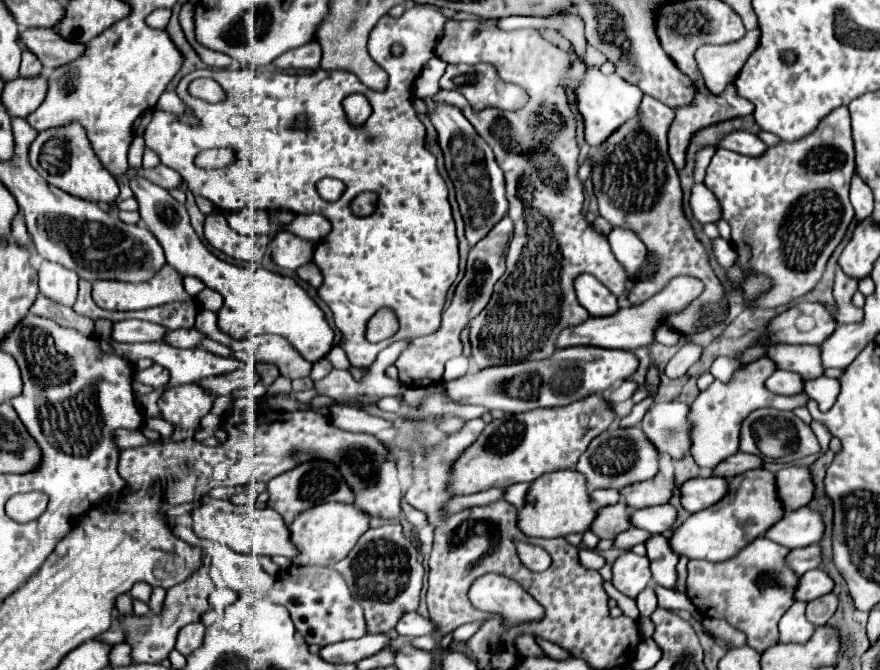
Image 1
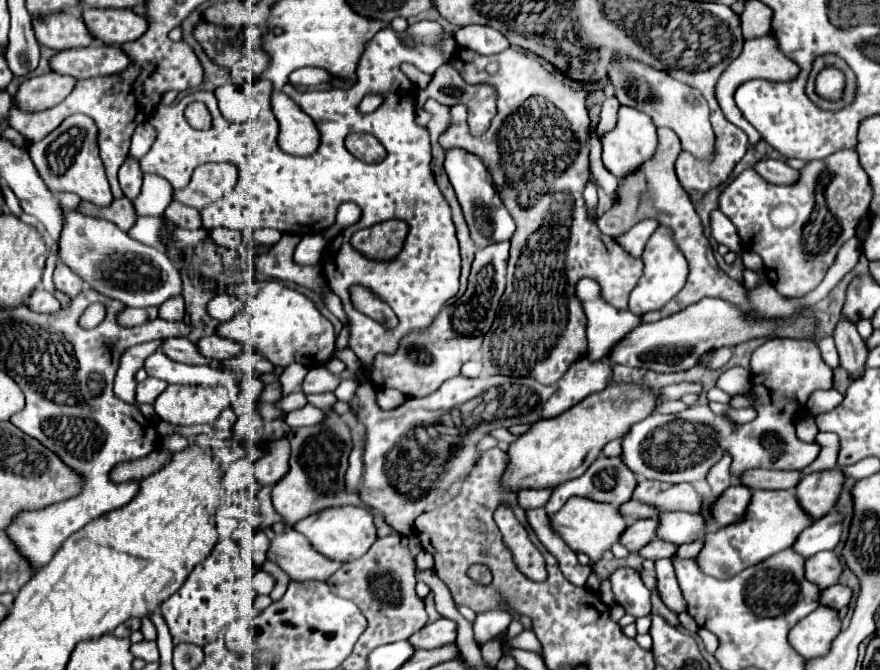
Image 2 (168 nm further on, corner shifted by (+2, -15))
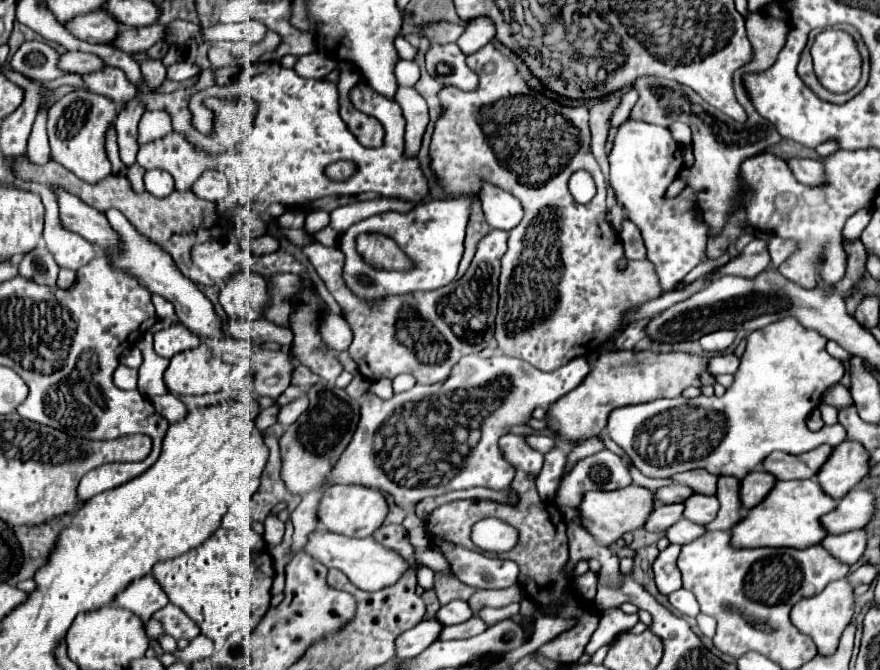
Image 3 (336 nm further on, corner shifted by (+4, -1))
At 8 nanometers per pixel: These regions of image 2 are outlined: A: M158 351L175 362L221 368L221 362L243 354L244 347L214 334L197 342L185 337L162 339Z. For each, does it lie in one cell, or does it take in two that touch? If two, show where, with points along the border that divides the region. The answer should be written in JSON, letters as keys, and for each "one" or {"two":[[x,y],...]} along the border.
{"A":{"two":[[195,342],[196,350],[201,355],[220,362]]}}

